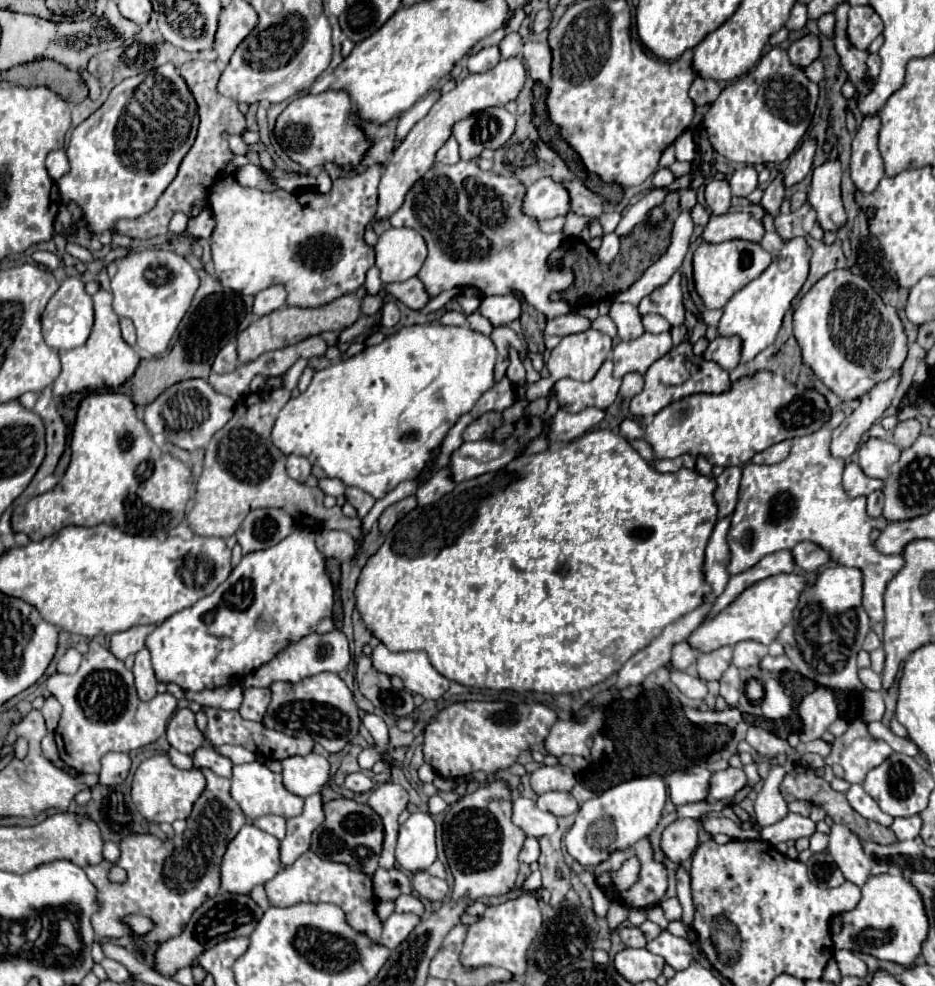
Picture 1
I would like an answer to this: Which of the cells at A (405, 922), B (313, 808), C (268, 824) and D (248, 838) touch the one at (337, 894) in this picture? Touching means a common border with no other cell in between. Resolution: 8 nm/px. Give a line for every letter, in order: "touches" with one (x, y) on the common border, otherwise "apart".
A: touches (381, 931)
B: touches (296, 859)
C: apart
D: touches (272, 877)

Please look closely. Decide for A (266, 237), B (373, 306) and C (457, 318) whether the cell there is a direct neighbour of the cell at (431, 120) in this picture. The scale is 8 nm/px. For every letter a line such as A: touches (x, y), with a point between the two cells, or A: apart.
A: touches (378, 193)
B: apart
C: apart

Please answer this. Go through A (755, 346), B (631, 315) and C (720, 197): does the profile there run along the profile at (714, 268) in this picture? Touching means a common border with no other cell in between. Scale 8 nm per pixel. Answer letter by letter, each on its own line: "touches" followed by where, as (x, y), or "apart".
A: touches (749, 282)
B: apart
C: apart

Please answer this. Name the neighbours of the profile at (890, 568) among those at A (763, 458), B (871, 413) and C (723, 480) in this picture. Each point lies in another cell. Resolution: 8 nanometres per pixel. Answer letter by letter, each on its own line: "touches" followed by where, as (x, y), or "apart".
A: touches (775, 462)
B: touches (830, 449)
C: touches (737, 492)

